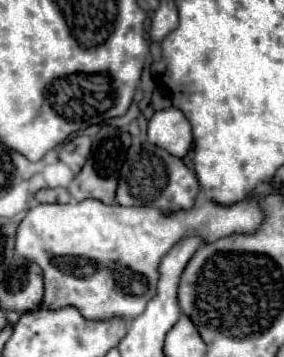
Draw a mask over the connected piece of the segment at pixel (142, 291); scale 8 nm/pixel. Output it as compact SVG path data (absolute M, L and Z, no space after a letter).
M82 200L68 204L38 204L28 210L24 220L16 230L16 252L38 264L44 276L44 298L42 306L50 310L74 306L86 320L112 320L124 318L134 320L140 316L148 304L148 300L156 294L158 282L158 264L170 248L182 240L182 236L200 234L206 242L214 242L222 236L230 236L236 232L248 234L258 230L262 222L262 208L258 200L242 200L234 206L220 206L214 202L202 202L192 210L182 210L176 214L162 214L156 208L148 206L132 206L124 208L120 204L104 204L100 200Z

